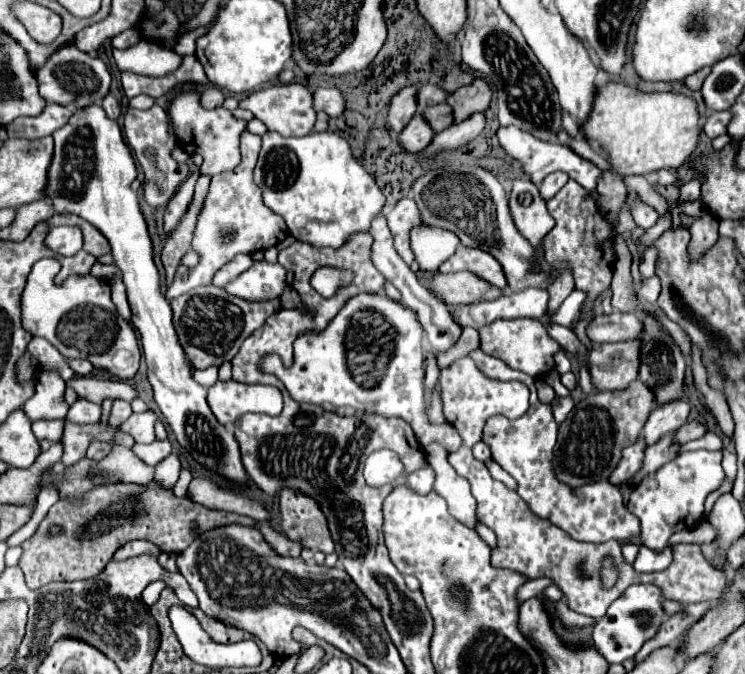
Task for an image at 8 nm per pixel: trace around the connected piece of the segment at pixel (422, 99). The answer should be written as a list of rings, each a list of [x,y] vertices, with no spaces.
[[[421,85],[417,91],[417,107],[419,111],[431,107],[431,105],[439,105],[447,99],[447,93],[435,85]]]

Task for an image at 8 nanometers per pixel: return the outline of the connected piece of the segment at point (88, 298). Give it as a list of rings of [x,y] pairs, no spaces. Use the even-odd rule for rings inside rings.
[[[43,259],[33,265],[27,287],[21,293],[23,327],[33,337],[45,337],[67,359],[89,359],[95,369],[109,371],[117,379],[131,379],[139,369],[141,351],[131,323],[115,311],[109,283],[93,275],[71,275],[63,285],[55,285],[55,273],[55,259]],[[107,343],[109,347],[101,347]]]

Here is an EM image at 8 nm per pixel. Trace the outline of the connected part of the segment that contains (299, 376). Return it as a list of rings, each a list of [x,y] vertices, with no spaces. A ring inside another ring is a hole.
[[[361,293],[347,301],[347,305],[329,321],[329,325],[319,333],[301,333],[293,344],[293,367],[279,371],[279,379],[287,387],[289,395],[297,403],[313,403],[325,411],[348,413],[350,417],[362,417],[362,413],[399,417],[407,421],[421,447],[427,447],[431,441],[439,441],[449,453],[457,451],[461,437],[457,429],[449,423],[431,425],[427,419],[425,405],[425,387],[423,387],[423,327],[417,321],[417,315],[403,307],[401,303],[391,301],[387,295]]]

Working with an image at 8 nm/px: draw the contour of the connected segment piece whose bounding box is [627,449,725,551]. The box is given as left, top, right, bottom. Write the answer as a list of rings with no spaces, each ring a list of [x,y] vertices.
[[[699,449],[679,453],[673,461],[663,465],[663,469],[645,477],[641,485],[633,489],[627,509],[631,509],[631,513],[635,513],[635,517],[641,521],[641,545],[661,551],[663,547],[667,547],[673,531],[687,529],[699,523],[699,519],[703,517],[703,505],[707,495],[719,489],[725,479],[721,459],[721,451]]]

